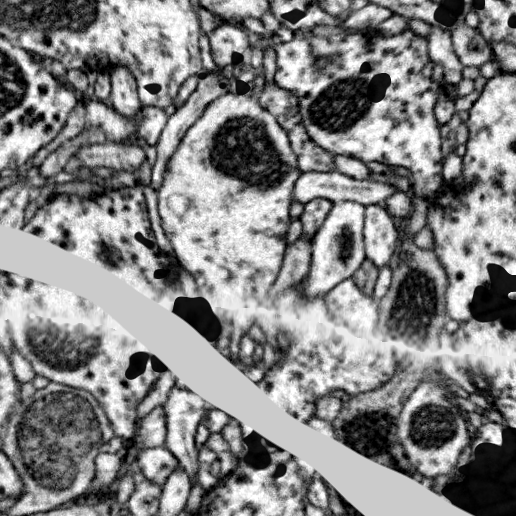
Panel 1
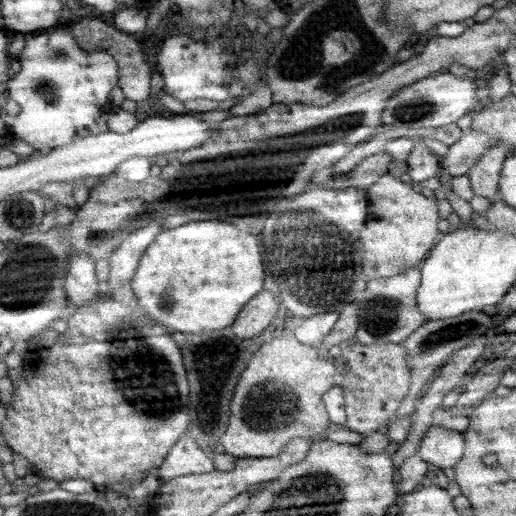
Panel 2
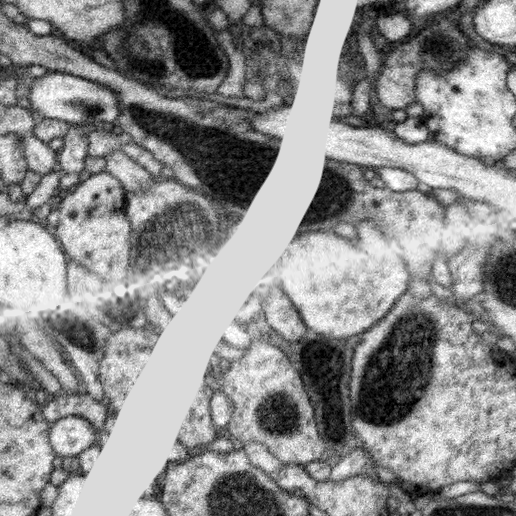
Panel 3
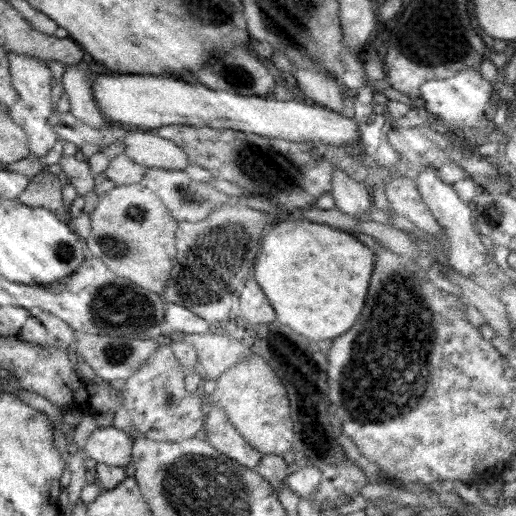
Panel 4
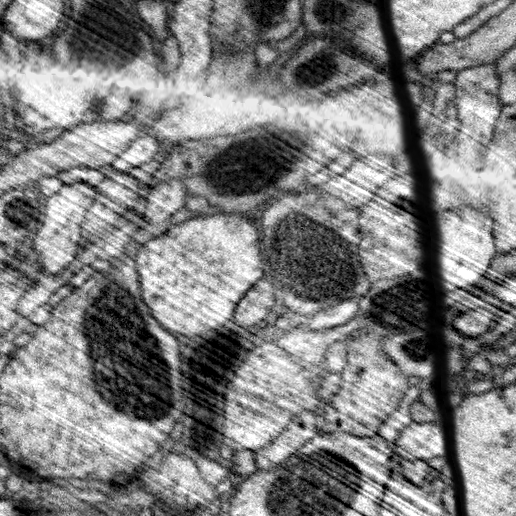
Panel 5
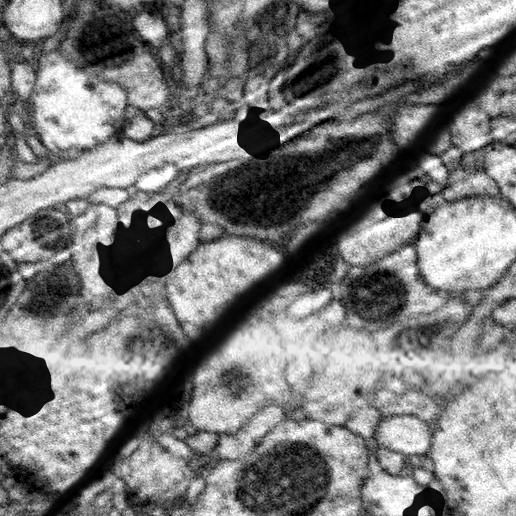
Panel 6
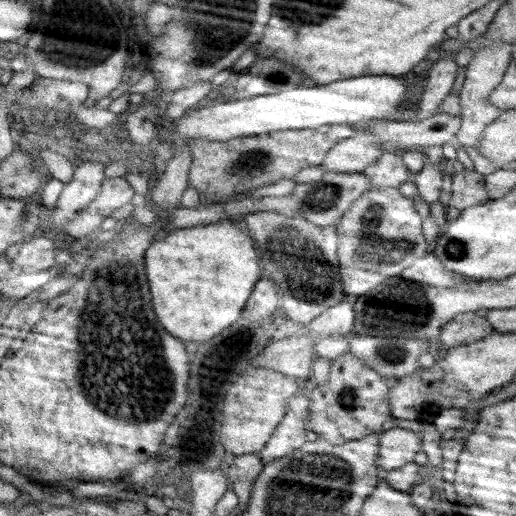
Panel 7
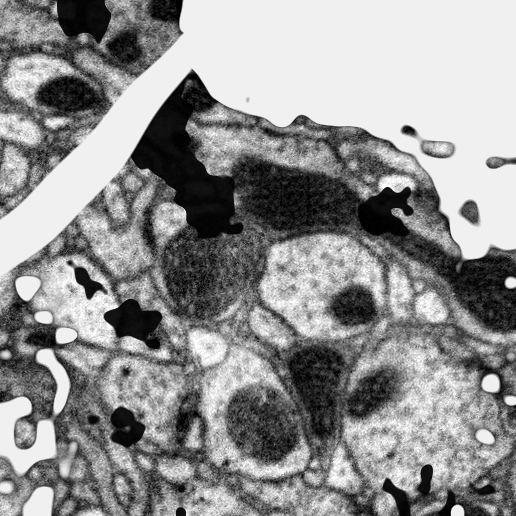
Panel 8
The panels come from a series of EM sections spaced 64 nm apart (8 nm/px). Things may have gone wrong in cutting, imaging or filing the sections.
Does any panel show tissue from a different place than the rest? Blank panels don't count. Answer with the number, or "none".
1

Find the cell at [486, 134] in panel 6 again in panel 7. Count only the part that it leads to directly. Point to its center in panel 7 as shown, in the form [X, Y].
[484, 72]

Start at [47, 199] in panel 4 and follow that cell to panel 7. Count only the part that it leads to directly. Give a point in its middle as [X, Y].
[467, 187]

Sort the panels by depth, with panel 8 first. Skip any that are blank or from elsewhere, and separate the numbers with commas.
8, 2, 3, 6, 5, 4, 7

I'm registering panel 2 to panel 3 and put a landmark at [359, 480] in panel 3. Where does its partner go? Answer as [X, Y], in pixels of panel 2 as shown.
[182, 475]

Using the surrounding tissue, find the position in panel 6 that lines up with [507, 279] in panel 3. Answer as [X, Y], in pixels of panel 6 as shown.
[63, 294]

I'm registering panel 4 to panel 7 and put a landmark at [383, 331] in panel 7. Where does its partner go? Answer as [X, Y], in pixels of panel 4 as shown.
[132, 331]

